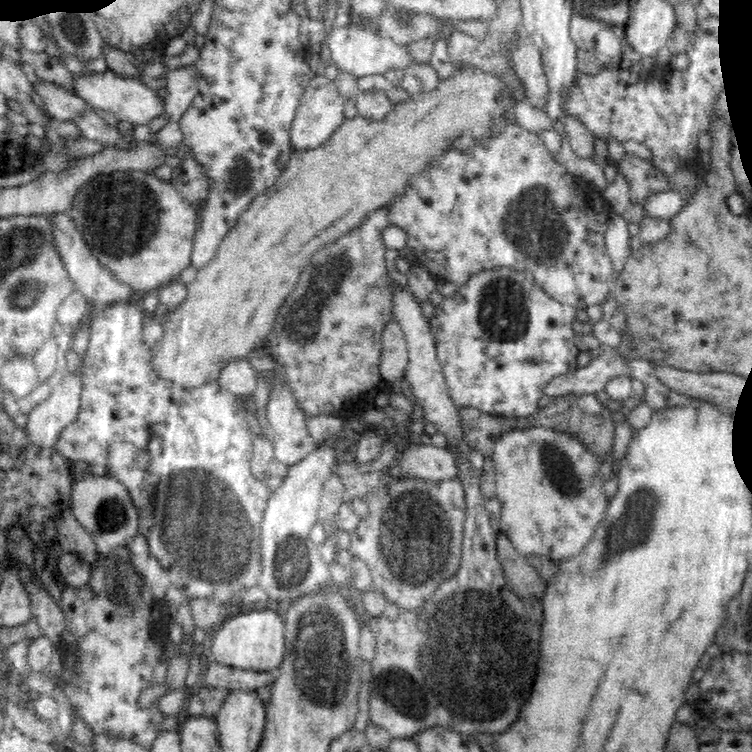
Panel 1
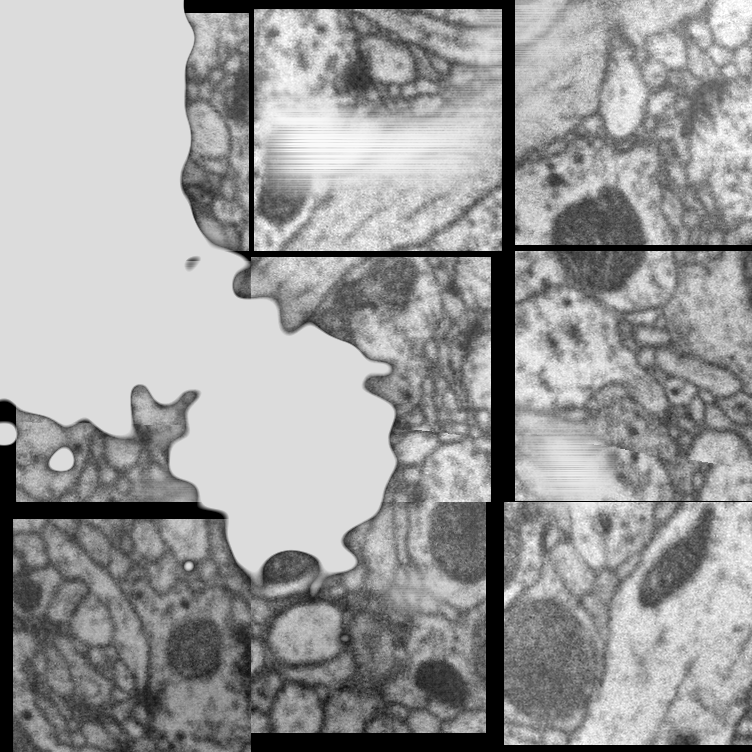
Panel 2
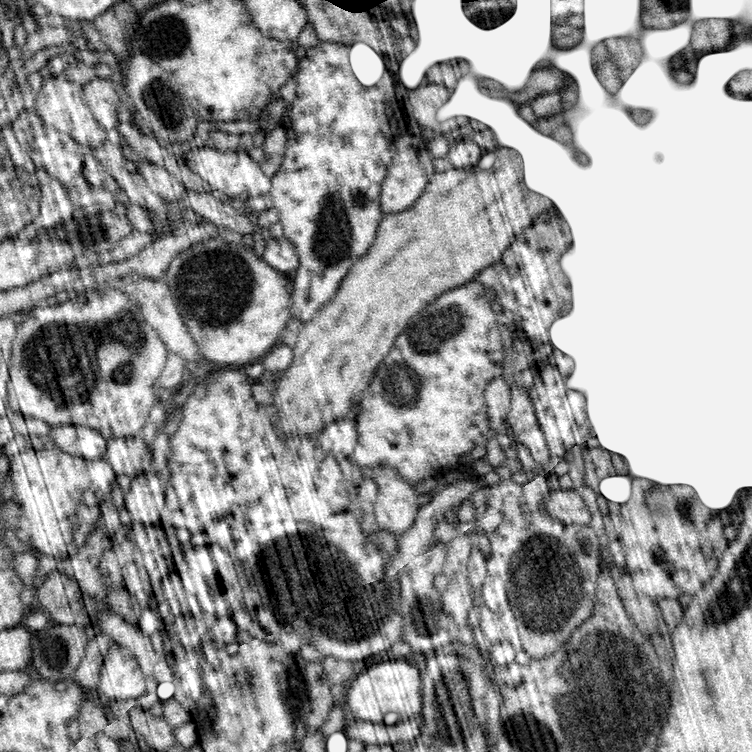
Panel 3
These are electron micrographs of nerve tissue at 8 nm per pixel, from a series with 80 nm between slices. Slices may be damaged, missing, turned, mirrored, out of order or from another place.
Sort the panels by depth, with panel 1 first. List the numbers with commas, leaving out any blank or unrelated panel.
1, 3, 2

